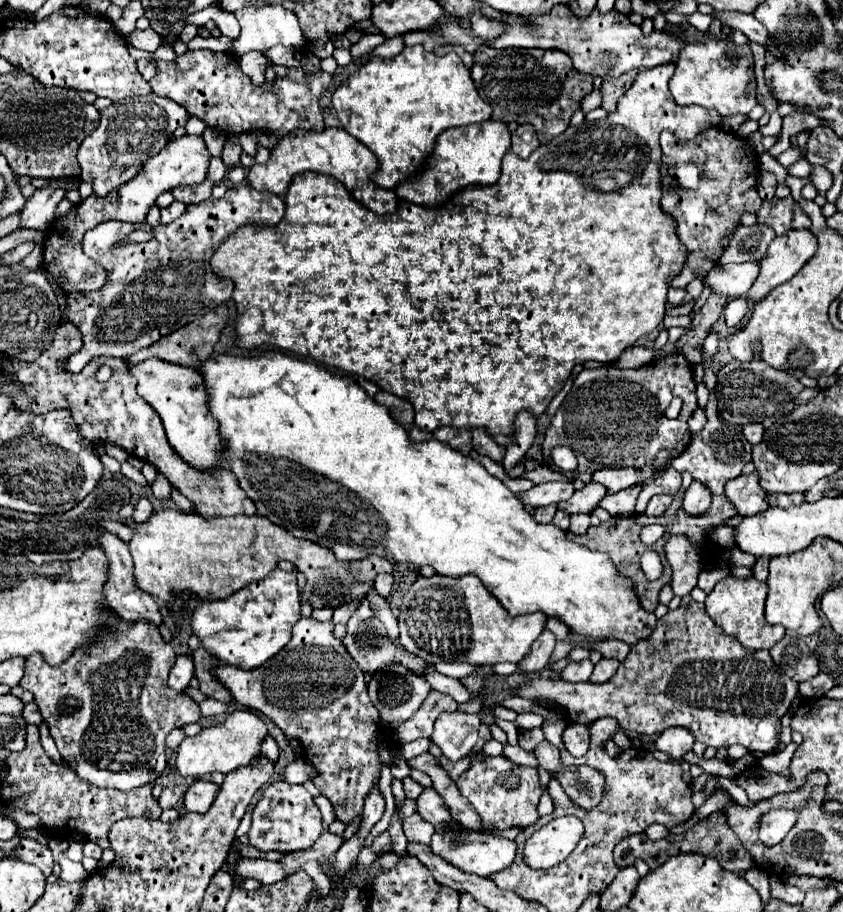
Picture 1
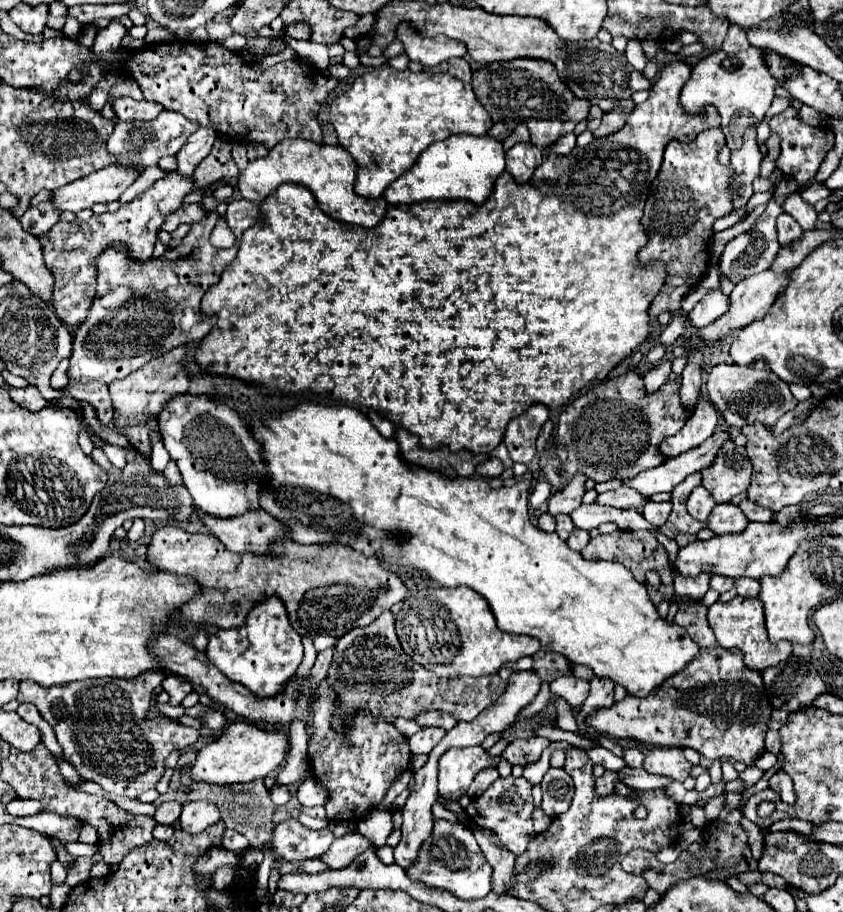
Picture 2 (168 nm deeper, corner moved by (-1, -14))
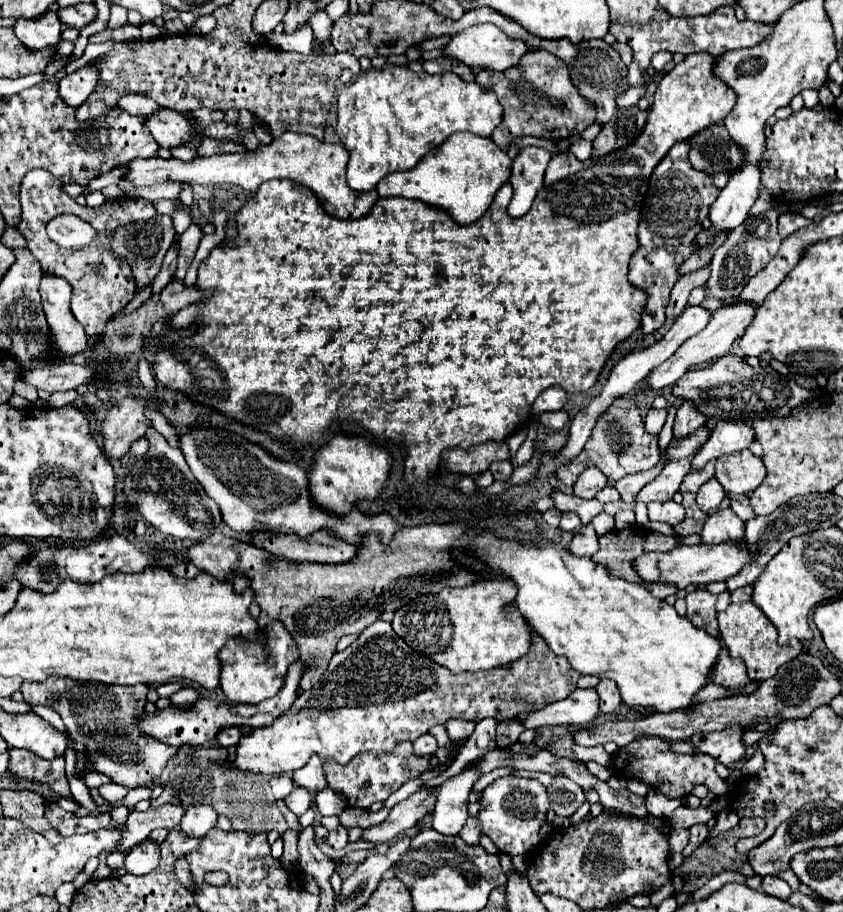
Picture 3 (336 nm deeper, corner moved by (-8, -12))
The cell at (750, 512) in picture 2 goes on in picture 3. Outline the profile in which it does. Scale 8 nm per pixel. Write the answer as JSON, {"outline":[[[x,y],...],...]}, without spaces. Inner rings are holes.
{"outline":[[[746,494],[732,496],[732,510],[734,510],[744,522],[756,516],[756,514],[752,512],[752,508],[750,508],[750,502],[748,502],[748,496],[746,496]]]}

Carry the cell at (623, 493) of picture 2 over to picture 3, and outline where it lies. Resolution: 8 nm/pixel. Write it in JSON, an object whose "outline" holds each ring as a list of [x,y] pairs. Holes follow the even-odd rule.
{"outline":[[[692,458],[686,460],[672,460],[666,464],[666,468],[660,472],[660,476],[656,480],[652,480],[650,484],[646,484],[638,494],[636,494],[636,502],[666,502],[672,500],[674,492],[680,488],[682,478],[688,474],[688,464],[692,462]]]}

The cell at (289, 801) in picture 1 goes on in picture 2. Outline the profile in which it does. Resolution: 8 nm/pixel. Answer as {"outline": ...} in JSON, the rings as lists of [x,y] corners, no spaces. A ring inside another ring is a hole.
{"outline":[[[289,818],[275,826],[273,846],[277,858],[297,864],[301,860],[319,858],[325,854],[333,838],[333,832],[313,832],[307,830],[297,818]]]}

